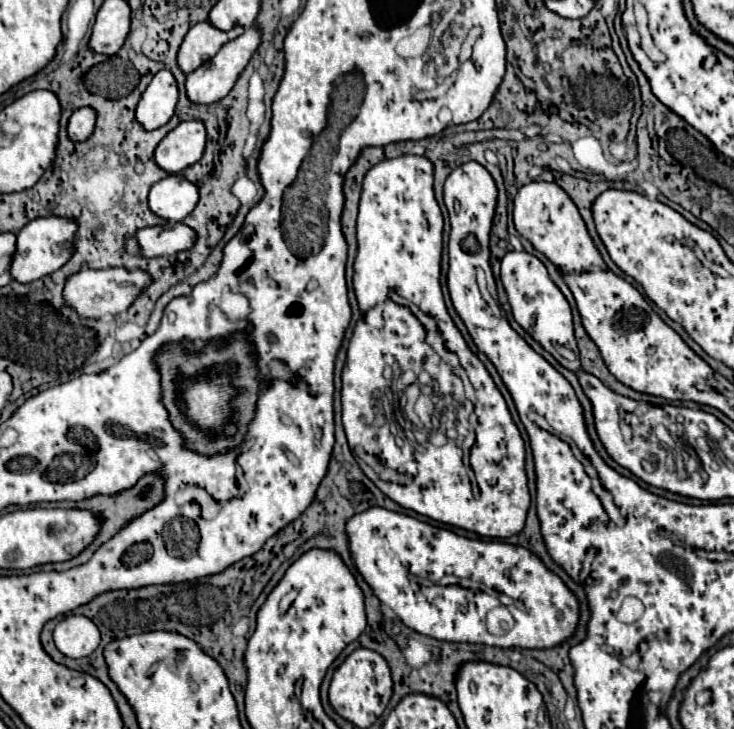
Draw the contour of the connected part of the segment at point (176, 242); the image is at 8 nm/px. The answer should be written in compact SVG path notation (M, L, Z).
M167 221L157 227L145 227L137 231L137 245L143 257L175 255L189 251L197 243L197 231L183 221Z

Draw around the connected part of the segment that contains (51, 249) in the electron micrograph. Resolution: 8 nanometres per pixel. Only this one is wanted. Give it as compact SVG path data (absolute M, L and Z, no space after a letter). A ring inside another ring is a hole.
M37 217L31 223L27 223L17 233L17 251L13 255L11 263L11 275L19 283L29 283L35 279L41 279L57 269L61 269L75 251L75 235L77 235L77 221L73 217Z

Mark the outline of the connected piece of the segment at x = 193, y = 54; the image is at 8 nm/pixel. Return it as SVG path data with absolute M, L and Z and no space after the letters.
M209 21L197 23L195 27L189 29L189 33L183 39L181 51L177 55L179 67L181 71L189 73L195 71L197 67L201 67L205 61L213 59L217 55L217 51L231 39L239 37L245 29L243 27L235 27L229 33L221 31L217 27L213 27Z

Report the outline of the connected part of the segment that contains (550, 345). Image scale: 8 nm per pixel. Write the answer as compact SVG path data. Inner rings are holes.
M511 251L503 257L501 261L501 283L505 287L511 311L515 321L531 333L531 337L543 347L547 349L563 367L567 369L577 369L577 363L573 365L571 361L567 361L565 357L559 355L559 351L555 349L555 345L565 345L569 349L577 349L577 341L573 335L573 317L571 317L571 307L565 299L565 295L559 291L559 287L549 279L549 273L545 269L545 265L529 255L527 251Z

